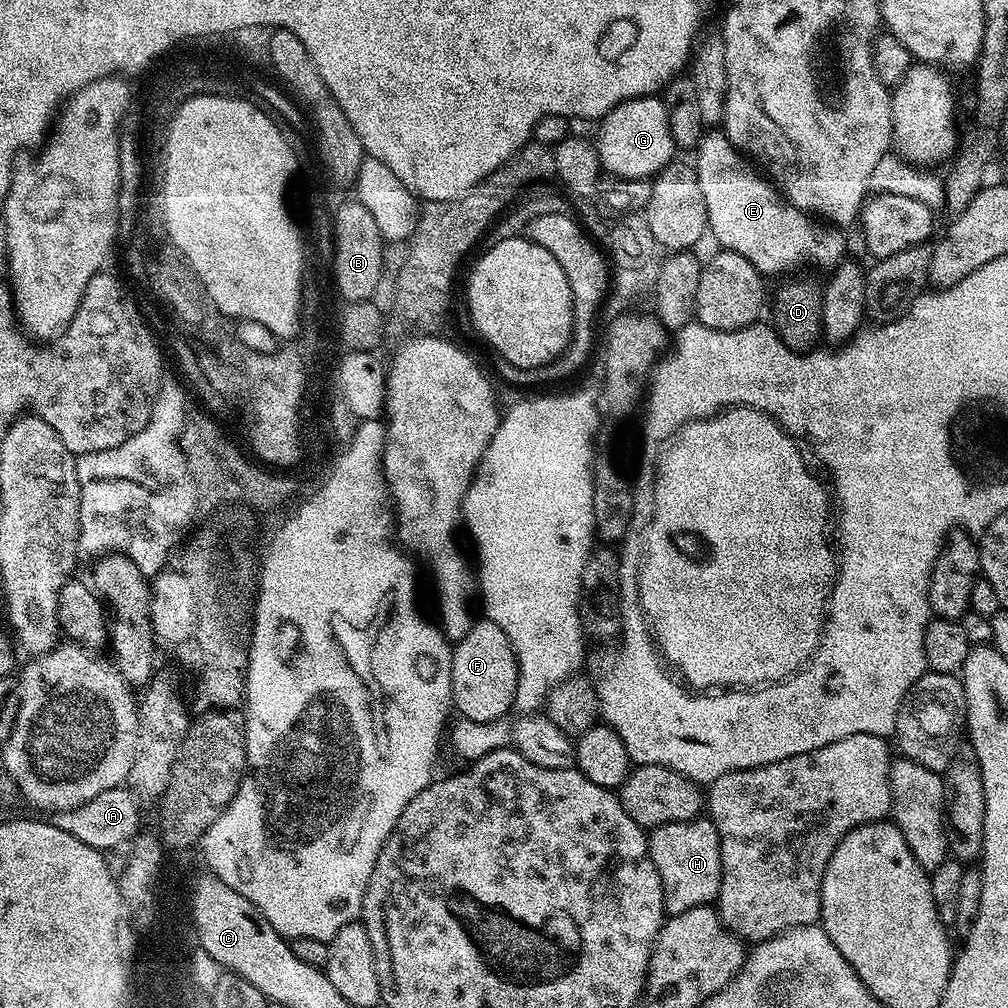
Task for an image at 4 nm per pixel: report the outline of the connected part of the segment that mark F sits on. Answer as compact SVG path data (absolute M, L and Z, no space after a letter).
M487 618L477 619L466 630L462 639L455 641L452 648L452 707L465 716L472 726L492 726L509 711L513 711L516 703L516 687L518 686L518 661L510 646L510 638L494 626Z

